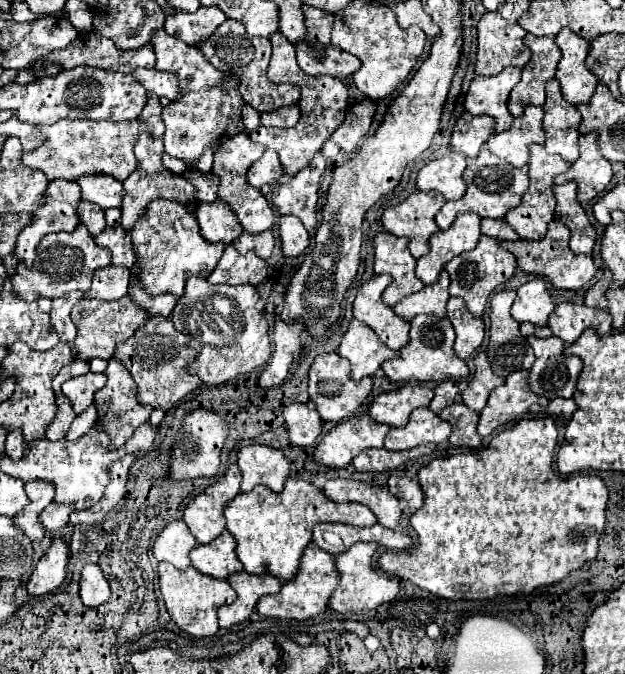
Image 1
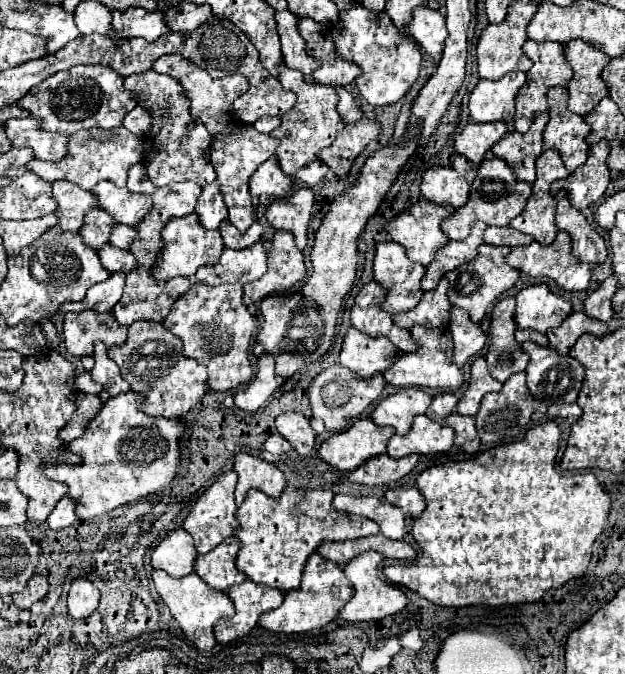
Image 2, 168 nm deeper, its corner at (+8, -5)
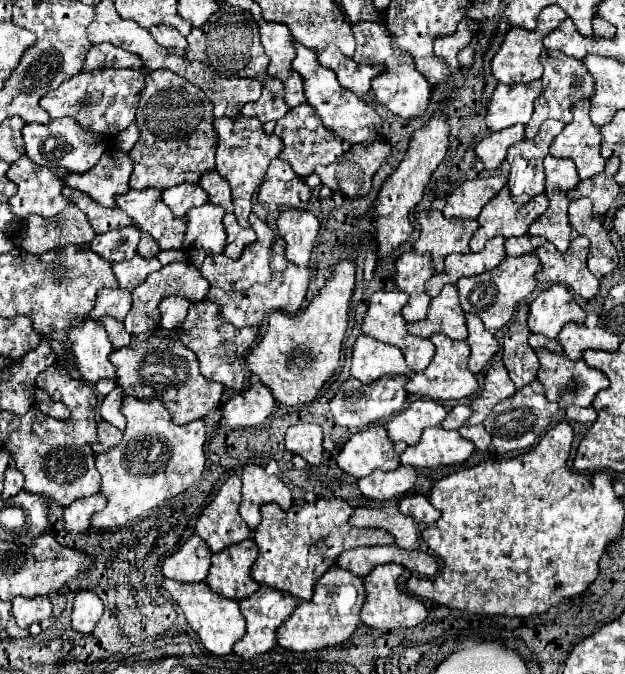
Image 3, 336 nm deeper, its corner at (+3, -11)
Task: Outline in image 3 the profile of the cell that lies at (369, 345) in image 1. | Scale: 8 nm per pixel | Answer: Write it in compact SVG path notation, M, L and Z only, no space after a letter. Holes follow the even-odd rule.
M361 334L353 346L351 376L363 384L371 384L385 374L407 374L407 364L399 348L381 344L379 340Z

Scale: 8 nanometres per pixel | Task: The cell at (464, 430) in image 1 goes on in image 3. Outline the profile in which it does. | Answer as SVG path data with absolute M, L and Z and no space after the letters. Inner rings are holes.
M481 424L479 426L463 426L463 428L459 428L459 434L463 438L471 440L475 444L475 448L481 452L485 452L491 444L491 436L485 432L485 428Z

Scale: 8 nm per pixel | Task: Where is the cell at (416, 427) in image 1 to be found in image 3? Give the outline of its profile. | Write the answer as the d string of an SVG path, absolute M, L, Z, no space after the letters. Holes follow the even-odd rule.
M441 426L427 428L419 444L409 446L401 454L403 466L437 468L449 464L463 464L475 450L475 444L463 440L457 430L445 430Z

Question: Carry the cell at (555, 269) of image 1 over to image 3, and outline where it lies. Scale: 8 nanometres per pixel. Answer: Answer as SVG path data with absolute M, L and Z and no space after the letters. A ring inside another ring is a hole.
M577 236L571 240L571 246L561 254L553 244L543 244L535 250L543 268L535 274L539 282L563 284L583 298L593 298L599 290L599 278L595 278L587 268L589 240Z

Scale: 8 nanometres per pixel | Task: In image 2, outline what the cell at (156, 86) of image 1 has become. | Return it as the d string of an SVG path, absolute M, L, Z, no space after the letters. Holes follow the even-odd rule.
M146 70L142 74L134 74L124 78L124 86L138 96L138 104L152 108L152 128L144 140L144 166L148 168L148 178L154 186L168 186L174 182L194 182L200 178L204 166L208 164L202 152L210 146L212 136L208 130L198 122L194 130L188 130L186 124L190 122L188 114L188 100L186 94L172 76L158 74L154 70Z

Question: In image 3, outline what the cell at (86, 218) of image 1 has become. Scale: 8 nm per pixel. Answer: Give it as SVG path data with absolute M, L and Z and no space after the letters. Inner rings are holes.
M127 226L95 236L89 248L109 262L123 262L131 260L137 254L137 242L139 242L139 230L135 226Z

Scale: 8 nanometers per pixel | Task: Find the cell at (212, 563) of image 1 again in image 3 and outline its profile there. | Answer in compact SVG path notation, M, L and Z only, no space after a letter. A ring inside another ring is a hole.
M247 538L213 554L207 586L219 596L233 600L243 600L257 592L259 584L251 578L251 566L257 560L257 552L255 540Z

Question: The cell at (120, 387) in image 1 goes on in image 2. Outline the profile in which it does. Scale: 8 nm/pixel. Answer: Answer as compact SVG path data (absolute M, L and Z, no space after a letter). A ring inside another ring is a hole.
M98 342L94 346L94 368L92 368L92 380L102 384L104 390L110 394L110 396L116 396L120 392L130 392L130 386L122 380L120 376L120 370L116 366L116 362L112 362L106 354L106 346L102 342Z

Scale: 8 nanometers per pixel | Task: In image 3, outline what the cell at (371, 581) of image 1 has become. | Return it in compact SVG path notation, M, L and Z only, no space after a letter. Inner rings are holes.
M383 564L375 568L367 578L365 578L365 590L367 590L367 600L361 610L361 622L379 628L379 630L393 630L393 628L415 628L421 624L429 610L421 600L417 600L407 588L405 588L405 578L409 576L409 570L399 566L399 564Z

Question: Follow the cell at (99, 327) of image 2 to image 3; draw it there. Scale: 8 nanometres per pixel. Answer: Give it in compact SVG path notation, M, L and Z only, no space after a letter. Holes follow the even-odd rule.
M103 318L101 324L105 326L105 330L107 330L107 334L109 334L109 340L111 340L111 344L113 344L115 350L117 350L117 348L123 348L123 346L129 344L131 334L127 334L127 330L123 328L121 322L111 320L111 318Z

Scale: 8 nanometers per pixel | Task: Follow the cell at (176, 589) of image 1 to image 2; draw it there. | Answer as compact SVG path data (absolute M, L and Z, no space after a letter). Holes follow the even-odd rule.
M154 570L152 580L156 584L156 592L160 594L160 598L164 600L164 604L170 608L172 618L174 616L184 616L184 636L194 642L194 646L198 650L212 650L212 646L216 644L216 638L212 634L212 626L218 618L226 616L226 614L234 614L234 606L228 598L226 592L214 590L210 588L198 574L188 574L184 578L172 578L168 572L164 570Z

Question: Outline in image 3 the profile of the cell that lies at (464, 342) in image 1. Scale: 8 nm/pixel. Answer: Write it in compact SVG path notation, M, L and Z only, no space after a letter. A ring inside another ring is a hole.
M467 314L467 328L469 328L469 346L471 346L471 356L469 356L469 370L473 374L481 374L485 366L491 362L491 358L499 352L499 342L497 338L483 326L479 316Z

